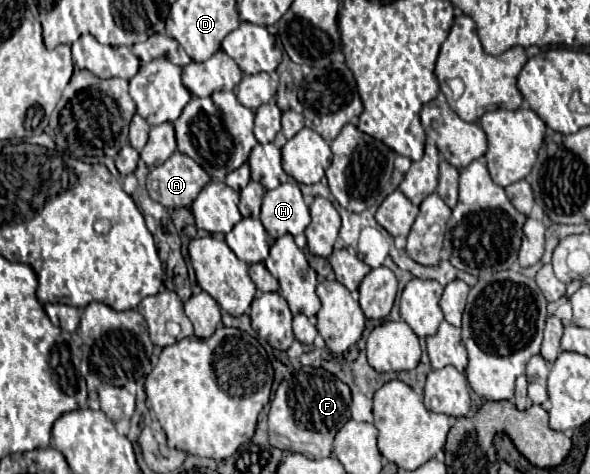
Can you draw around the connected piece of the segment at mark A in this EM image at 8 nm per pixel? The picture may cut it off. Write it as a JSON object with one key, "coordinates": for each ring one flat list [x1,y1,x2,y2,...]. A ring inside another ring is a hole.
{"coordinates":[[174,151,146,177,148,195,172,209,190,207,206,183,210,183,208,173,180,151]]}

